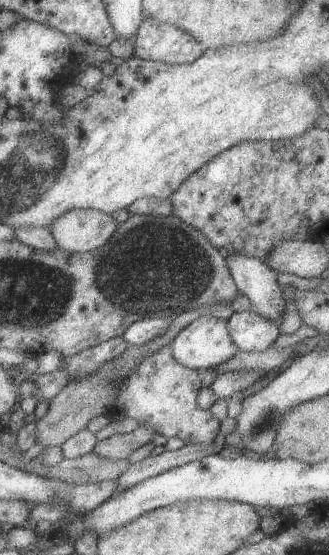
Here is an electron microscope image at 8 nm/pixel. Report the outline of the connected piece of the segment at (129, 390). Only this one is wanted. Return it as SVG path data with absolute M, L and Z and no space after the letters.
M171 345L163 346L157 352L151 352L139 366L135 366L135 370L129 372L127 378L121 378L121 384L117 386L119 394L115 394L117 398L113 402L112 410L123 412L126 417L134 418L140 426L153 428L156 433L160 431L160 428L163 428L163 432L168 437L179 437L183 444L207 444L209 446L219 436L221 424L209 410L202 410L197 404L199 391L203 388L203 384L201 384L202 372L187 368L175 358L172 352Z

